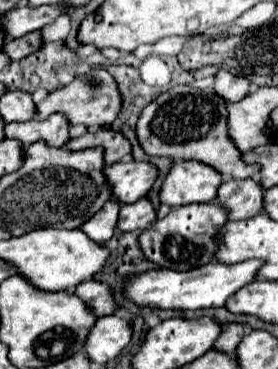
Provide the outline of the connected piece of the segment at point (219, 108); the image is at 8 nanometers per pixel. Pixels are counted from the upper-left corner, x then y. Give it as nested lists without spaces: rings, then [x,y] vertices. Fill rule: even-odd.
[[[175,86],[147,104],[135,124],[137,140],[141,148],[149,156],[167,156],[167,158],[181,158],[181,160],[197,160],[211,168],[215,168],[221,176],[229,178],[259,178],[259,166],[249,166],[241,160],[241,152],[235,148],[231,138],[227,136],[227,102],[213,92],[203,92],[191,86]]]

